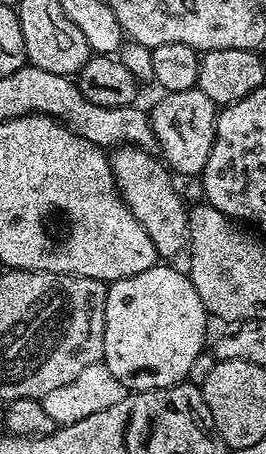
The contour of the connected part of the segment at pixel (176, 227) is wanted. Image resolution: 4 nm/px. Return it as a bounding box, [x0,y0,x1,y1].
[110,146,189,260]

